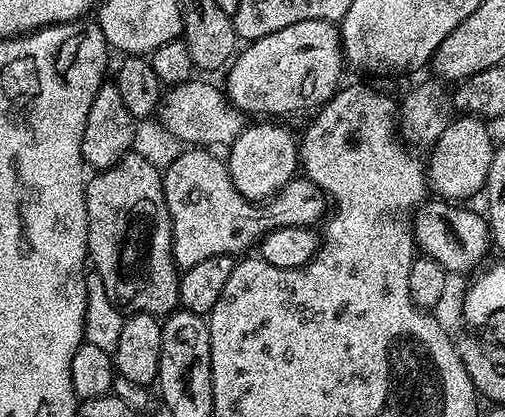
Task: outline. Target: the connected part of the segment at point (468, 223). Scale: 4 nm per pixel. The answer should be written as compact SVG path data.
M428 199L414 210L409 221L411 235L418 252L441 263L441 267L451 275L467 273L475 268L478 270L488 260L486 259L487 249L489 253L487 218L482 212L474 213L471 209L463 208L467 207L456 207L442 199Z

